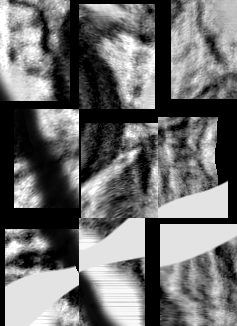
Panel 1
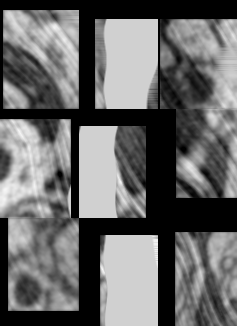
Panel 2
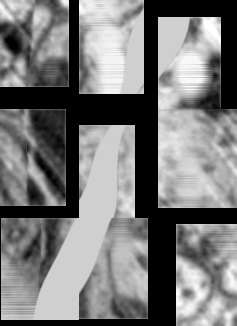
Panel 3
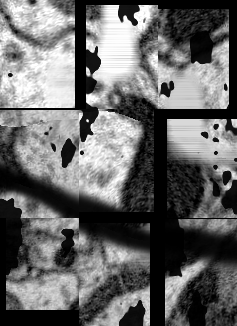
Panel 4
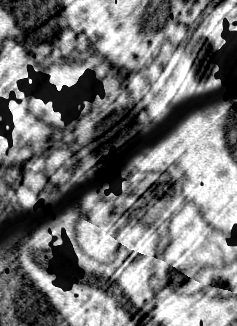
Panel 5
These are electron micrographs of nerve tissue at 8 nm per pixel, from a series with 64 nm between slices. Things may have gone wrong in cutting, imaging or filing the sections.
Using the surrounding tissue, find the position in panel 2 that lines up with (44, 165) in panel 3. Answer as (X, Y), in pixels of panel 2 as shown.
(197, 123)

